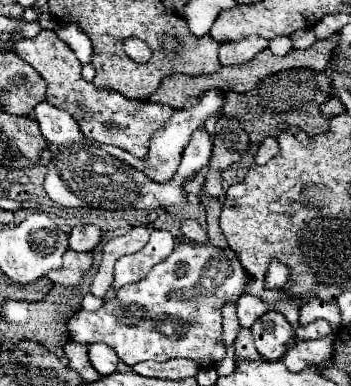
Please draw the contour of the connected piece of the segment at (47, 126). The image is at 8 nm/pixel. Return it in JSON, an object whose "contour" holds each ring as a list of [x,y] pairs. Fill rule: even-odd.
{"contour":[[[40,102],[34,108],[36,122],[40,124],[40,132],[50,148],[52,160],[46,166],[48,174],[44,180],[44,190],[50,200],[60,206],[74,208],[74,206],[92,206],[92,208],[106,208],[106,210],[122,210],[122,208],[140,208],[140,210],[156,210],[166,206],[184,206],[186,198],[182,186],[188,178],[192,178],[202,166],[207,166],[213,150],[213,141],[206,128],[200,128],[192,134],[190,142],[182,152],[182,162],[172,180],[164,184],[156,184],[154,180],[142,176],[142,172],[134,170],[126,162],[106,154],[100,146],[92,146],[88,138],[84,138],[78,122],[64,110]]]}

